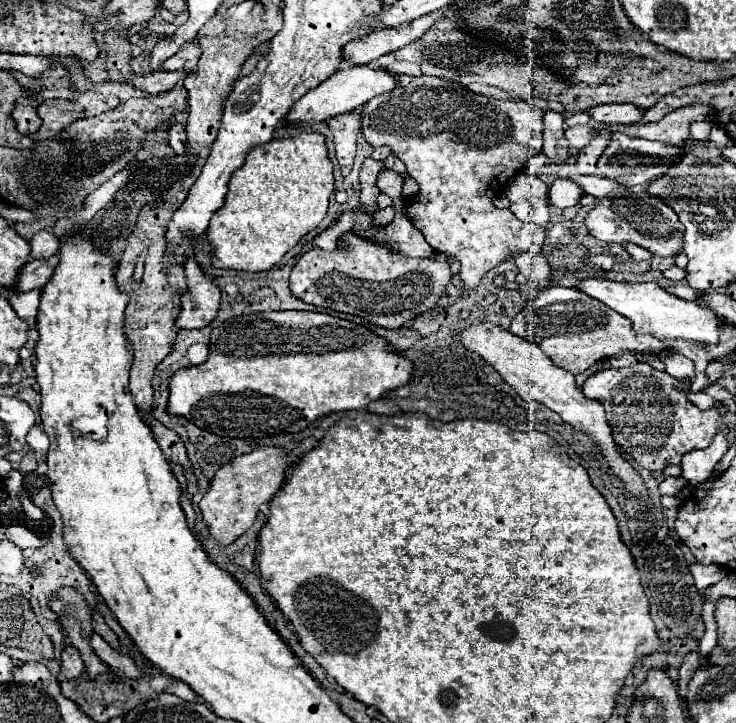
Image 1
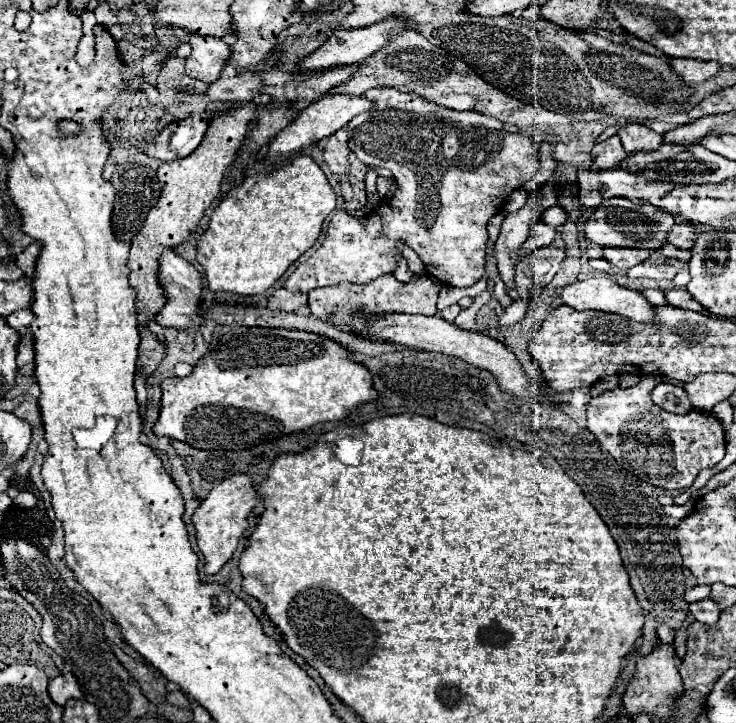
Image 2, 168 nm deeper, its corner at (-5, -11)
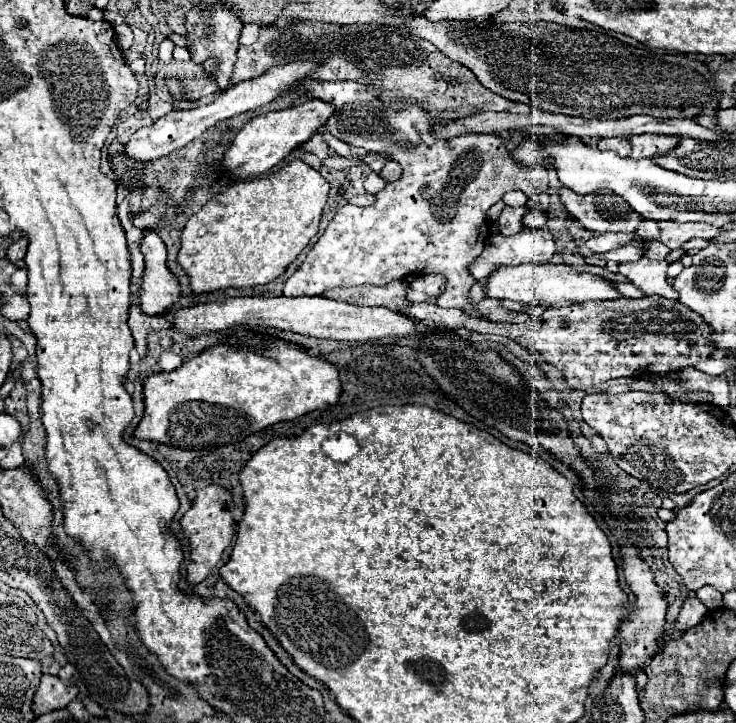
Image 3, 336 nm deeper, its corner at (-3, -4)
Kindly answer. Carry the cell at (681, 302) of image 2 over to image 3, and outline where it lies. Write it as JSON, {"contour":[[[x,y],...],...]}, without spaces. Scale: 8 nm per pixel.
{"contour":[[[642,257],[634,263],[620,263],[620,273],[636,285],[644,295],[660,295],[666,299],[678,299],[678,293],[666,281],[668,263],[666,261],[652,261]]]}

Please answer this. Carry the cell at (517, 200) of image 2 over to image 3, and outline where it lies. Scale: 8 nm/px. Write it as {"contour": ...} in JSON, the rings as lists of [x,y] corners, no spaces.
{"contour":[[[510,191],[510,193],[504,195],[502,201],[504,201],[506,205],[510,205],[510,207],[522,207],[522,205],[528,203],[528,197],[526,197],[526,193],[522,193],[522,191]]]}

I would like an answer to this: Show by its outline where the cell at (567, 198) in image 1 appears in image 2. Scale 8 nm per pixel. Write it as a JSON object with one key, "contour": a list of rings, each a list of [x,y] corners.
{"contour":[[[552,206],[552,208],[548,208],[542,216],[540,216],[546,224],[550,224],[550,226],[562,226],[564,222],[566,222],[566,218],[568,218],[568,214],[566,214],[566,210],[562,208],[562,206]]]}

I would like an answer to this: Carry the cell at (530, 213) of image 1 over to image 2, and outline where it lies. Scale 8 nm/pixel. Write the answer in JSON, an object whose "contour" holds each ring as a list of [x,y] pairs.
{"contour":[[[534,220],[534,224],[532,224],[532,228],[530,228],[528,242],[526,242],[524,248],[520,250],[520,260],[526,262],[526,260],[532,256],[532,252],[536,252],[536,250],[542,248],[542,246],[552,244],[554,236],[556,236],[556,230],[554,230],[552,226],[544,224],[542,220]]]}

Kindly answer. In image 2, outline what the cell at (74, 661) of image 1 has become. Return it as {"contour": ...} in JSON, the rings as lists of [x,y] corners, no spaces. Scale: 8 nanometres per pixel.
{"contour":[[[72,672],[56,676],[56,678],[50,682],[48,692],[50,692],[50,698],[52,698],[56,704],[60,704],[60,706],[64,706],[70,698],[82,698],[82,690],[80,690],[80,686],[78,686],[76,676],[72,676]]]}

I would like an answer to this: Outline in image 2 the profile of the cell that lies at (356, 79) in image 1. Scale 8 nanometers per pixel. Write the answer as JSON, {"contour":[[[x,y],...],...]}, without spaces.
{"contour":[[[326,94],[324,98],[312,102],[308,108],[304,108],[300,112],[300,116],[288,124],[284,130],[278,132],[278,136],[274,138],[274,142],[270,144],[270,150],[266,154],[266,162],[280,162],[282,158],[286,158],[288,154],[294,154],[310,144],[316,144],[320,142],[322,138],[328,138],[332,136],[334,132],[338,132],[342,126],[346,126],[356,114],[362,114],[362,112],[368,112],[372,110],[374,104],[372,100],[368,100],[366,96],[352,96],[352,94]]]}

